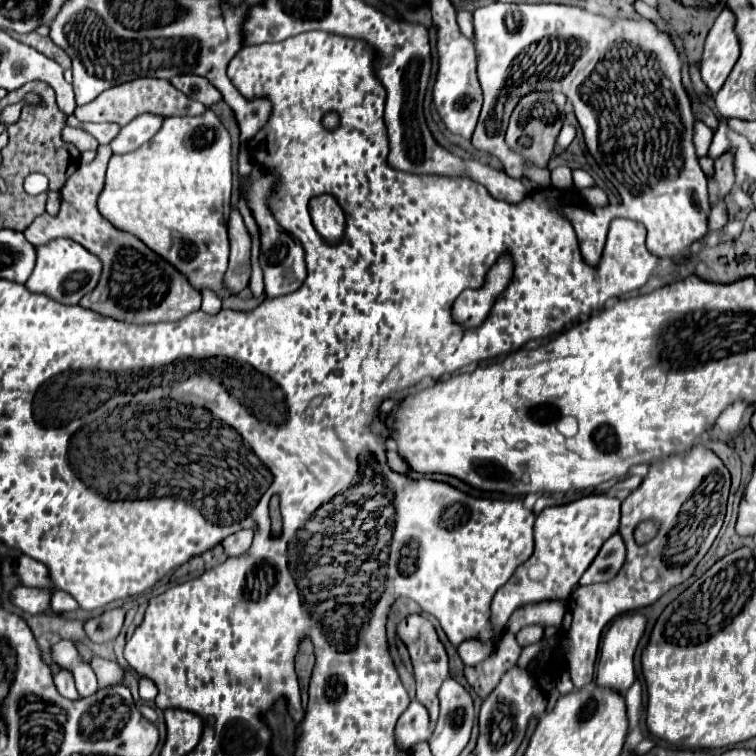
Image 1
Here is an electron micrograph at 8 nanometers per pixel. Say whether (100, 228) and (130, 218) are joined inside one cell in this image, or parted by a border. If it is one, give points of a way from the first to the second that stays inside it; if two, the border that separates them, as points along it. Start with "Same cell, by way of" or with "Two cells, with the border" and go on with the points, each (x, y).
Two cells, with the border (107, 169), (105, 172), (104, 190), (100, 193), (97, 202), (100, 213), (114, 227), (139, 237), (152, 251), (158, 253), (163, 260), (166, 260)

